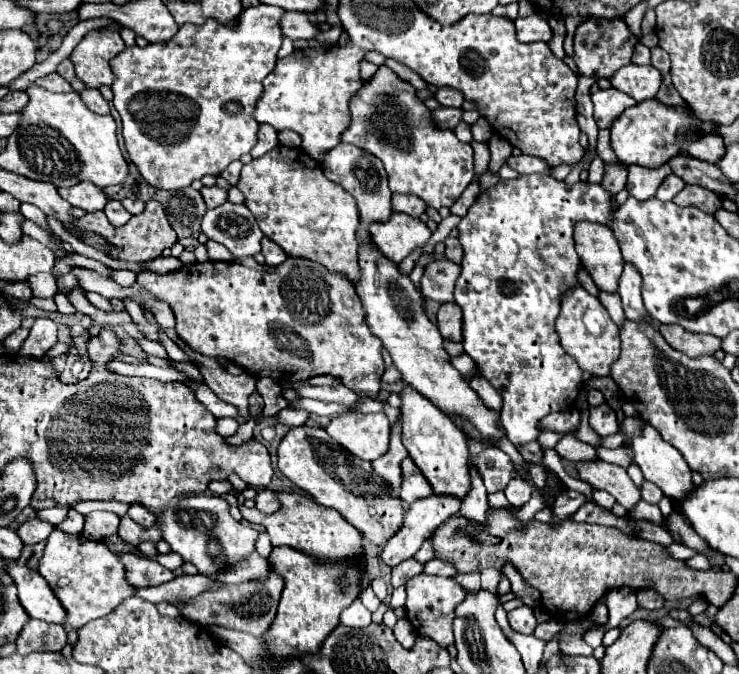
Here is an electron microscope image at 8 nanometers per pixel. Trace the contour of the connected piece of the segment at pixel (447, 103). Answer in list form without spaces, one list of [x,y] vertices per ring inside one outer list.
[[[441,87],[435,91],[435,99],[439,99],[439,103],[443,107],[461,107],[465,97],[463,93],[459,93],[459,89],[453,89],[453,87]]]

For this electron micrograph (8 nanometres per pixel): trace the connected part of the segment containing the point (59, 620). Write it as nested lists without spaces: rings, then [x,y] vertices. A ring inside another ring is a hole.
[[[7,563],[7,571],[11,573],[17,589],[19,589],[19,601],[23,609],[29,613],[29,617],[43,619],[47,623],[65,625],[67,611],[57,601],[55,593],[47,585],[47,581],[33,569],[19,567],[15,563]]]

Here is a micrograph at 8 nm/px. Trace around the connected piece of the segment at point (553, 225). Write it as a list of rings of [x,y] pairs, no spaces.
[[[519,175],[517,179],[509,179],[509,181],[499,181],[497,185],[489,187],[487,191],[483,191],[477,201],[469,207],[467,215],[461,219],[461,223],[457,225],[459,229],[459,241],[463,245],[463,271],[457,279],[455,285],[455,303],[461,307],[463,311],[463,347],[465,353],[477,363],[479,373],[497,389],[497,393],[503,397],[503,409],[501,409],[501,423],[505,427],[505,435],[513,445],[525,445],[529,441],[537,439],[537,421],[543,419],[549,413],[555,411],[567,411],[573,409],[575,399],[581,391],[583,385],[583,371],[581,367],[573,361],[571,355],[567,355],[561,345],[559,345],[559,337],[555,333],[555,319],[559,315],[559,297],[561,293],[565,293],[569,287],[577,285],[577,271],[579,271],[579,255],[575,251],[575,243],[573,243],[573,223],[577,221],[593,221],[593,223],[609,223],[611,221],[611,195],[605,193],[601,189],[601,185],[589,185],[579,181],[577,185],[573,185],[571,189],[565,187],[563,181],[557,181],[553,177],[541,177],[541,175]]]

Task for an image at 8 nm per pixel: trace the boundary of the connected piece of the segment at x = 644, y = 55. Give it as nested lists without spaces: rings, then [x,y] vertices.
[[[637,43],[635,51],[633,51],[633,63],[635,65],[649,65],[649,59],[651,59],[649,49],[643,43]]]

